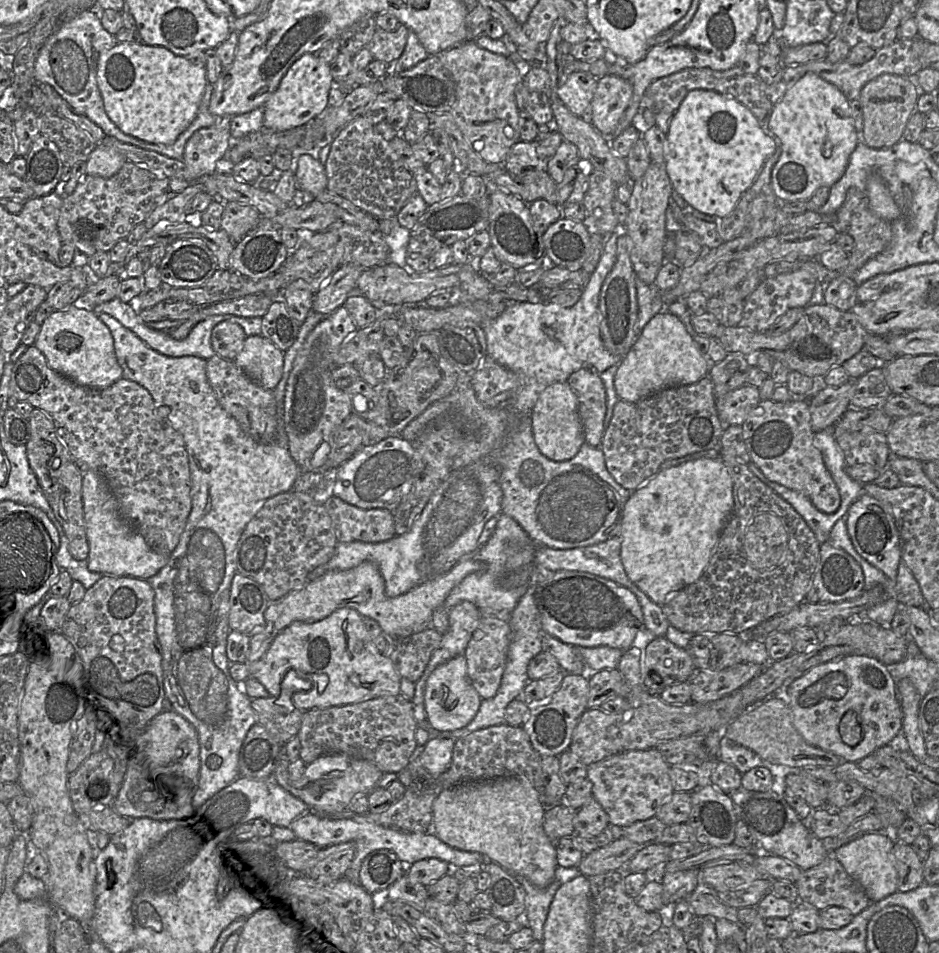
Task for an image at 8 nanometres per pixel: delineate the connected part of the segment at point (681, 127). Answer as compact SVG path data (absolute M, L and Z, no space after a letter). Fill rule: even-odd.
M695 89L687 93L672 116L666 134L665 169L673 189L690 206L701 213L723 218L733 211L775 150L774 139L763 132L762 122L746 106L732 96Z

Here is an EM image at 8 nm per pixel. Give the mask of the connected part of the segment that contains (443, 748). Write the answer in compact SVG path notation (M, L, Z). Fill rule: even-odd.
M430 738L419 757L421 766L437 779L449 768L454 745L454 739Z

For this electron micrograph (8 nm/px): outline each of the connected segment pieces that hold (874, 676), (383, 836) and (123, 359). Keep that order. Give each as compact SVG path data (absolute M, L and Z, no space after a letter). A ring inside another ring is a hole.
M851 654L817 665L794 681L789 681L780 693L786 698L793 714L794 726L805 741L813 746L834 753L842 758L843 761L858 763L863 758L873 754L877 749L888 745L902 732L902 710L898 699L896 683L886 665L873 657Z
M311 811L300 815L289 827L298 840L312 843L320 849L346 842L354 843L356 853L343 877L356 884L360 884L360 870L363 860L371 852L380 849L394 852L405 864L414 864L423 859L437 858L447 862L452 868L472 869L482 863L481 854L454 848L443 842L434 833L404 832L369 821L356 821L352 818L331 818Z
M311 311L306 320L300 326L298 336L293 345L284 352L284 366L283 375L277 386L272 390L275 400L277 402L278 410L280 411L281 422L279 424L279 433L277 439L273 443L261 443L253 437L245 433L238 422L230 416L219 404L216 395L208 381L206 375L206 362L207 360L197 356L183 356L183 357L169 357L163 355L154 349L150 348L143 340L141 340L134 332L123 326L117 319L106 313L96 313L99 319L109 328L113 341L114 350L117 361L123 370L123 378L134 381L148 390L151 394L156 407L166 406L169 408L168 420L172 427L182 436L189 459L189 469L191 477L191 512L189 514L185 529L180 537L180 541L172 554L169 557L168 563L154 576L147 579L149 584L154 590L154 611L156 616L156 634L161 646L162 654L162 669L164 678L164 688L166 698L170 701L174 711L188 720L196 729L200 744L200 775L196 790L196 801L198 804L206 801L211 796L230 785L234 780L240 777L239 774L239 754L245 737L252 726L257 723L256 715L251 707L251 699L245 694L240 684L237 684L230 675L229 662L226 654L227 637L231 631L229 626L229 610L230 610L230 588L233 577L237 573L237 546L241 535L249 523L249 521L256 515L263 504L269 499L278 494L289 492L293 490L294 483L302 470L298 464L291 457L288 450L288 437L284 428L283 420L283 405L284 395L287 385L289 374L293 368L295 358L299 351L302 349L305 340L309 333L316 327L316 325L323 320L326 316Z

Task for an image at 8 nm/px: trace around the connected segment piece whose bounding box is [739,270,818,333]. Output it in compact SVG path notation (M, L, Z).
M797 270L763 279L759 286L745 299L743 317L739 325L753 332L767 331L788 310L805 308L809 305L817 284L816 277L806 270Z

